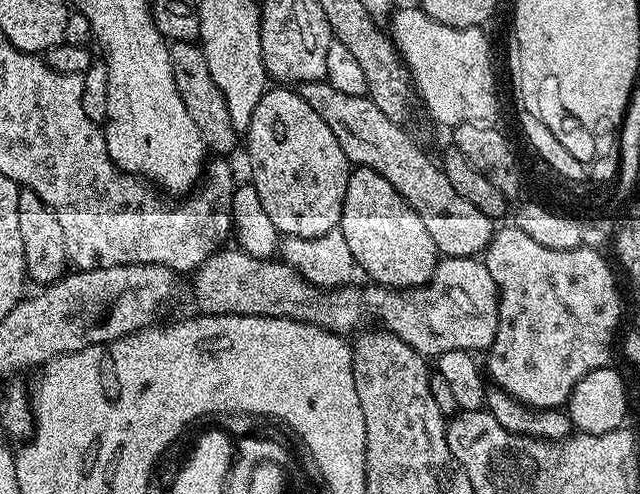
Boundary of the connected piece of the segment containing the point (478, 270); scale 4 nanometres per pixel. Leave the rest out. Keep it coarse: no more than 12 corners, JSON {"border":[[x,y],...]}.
{"border":[[223,247],[193,270],[206,315],[288,317],[339,335],[358,301],[421,357],[489,350],[485,260],[442,257],[416,289],[329,291]]}

